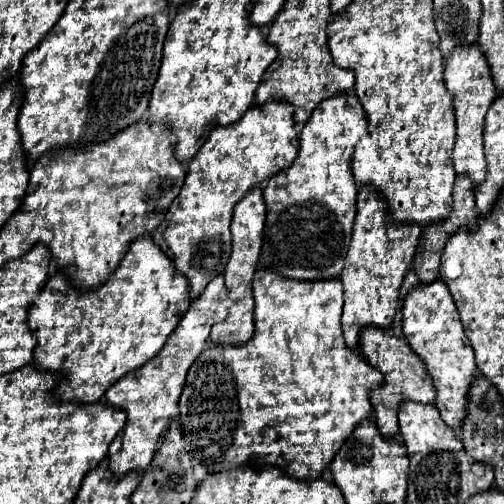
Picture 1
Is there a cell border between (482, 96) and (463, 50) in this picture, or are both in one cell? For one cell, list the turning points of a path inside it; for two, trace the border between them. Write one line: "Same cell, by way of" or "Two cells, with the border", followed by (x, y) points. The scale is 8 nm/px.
Same cell, by way of (464, 98)

